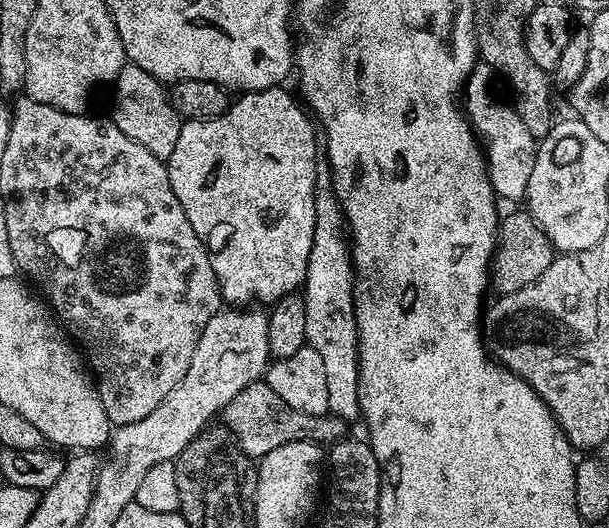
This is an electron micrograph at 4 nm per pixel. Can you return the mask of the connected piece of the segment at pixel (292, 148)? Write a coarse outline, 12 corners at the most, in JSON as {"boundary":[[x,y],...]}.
{"boundary":[[279,86],[164,161],[230,306],[306,282],[318,176]]}

